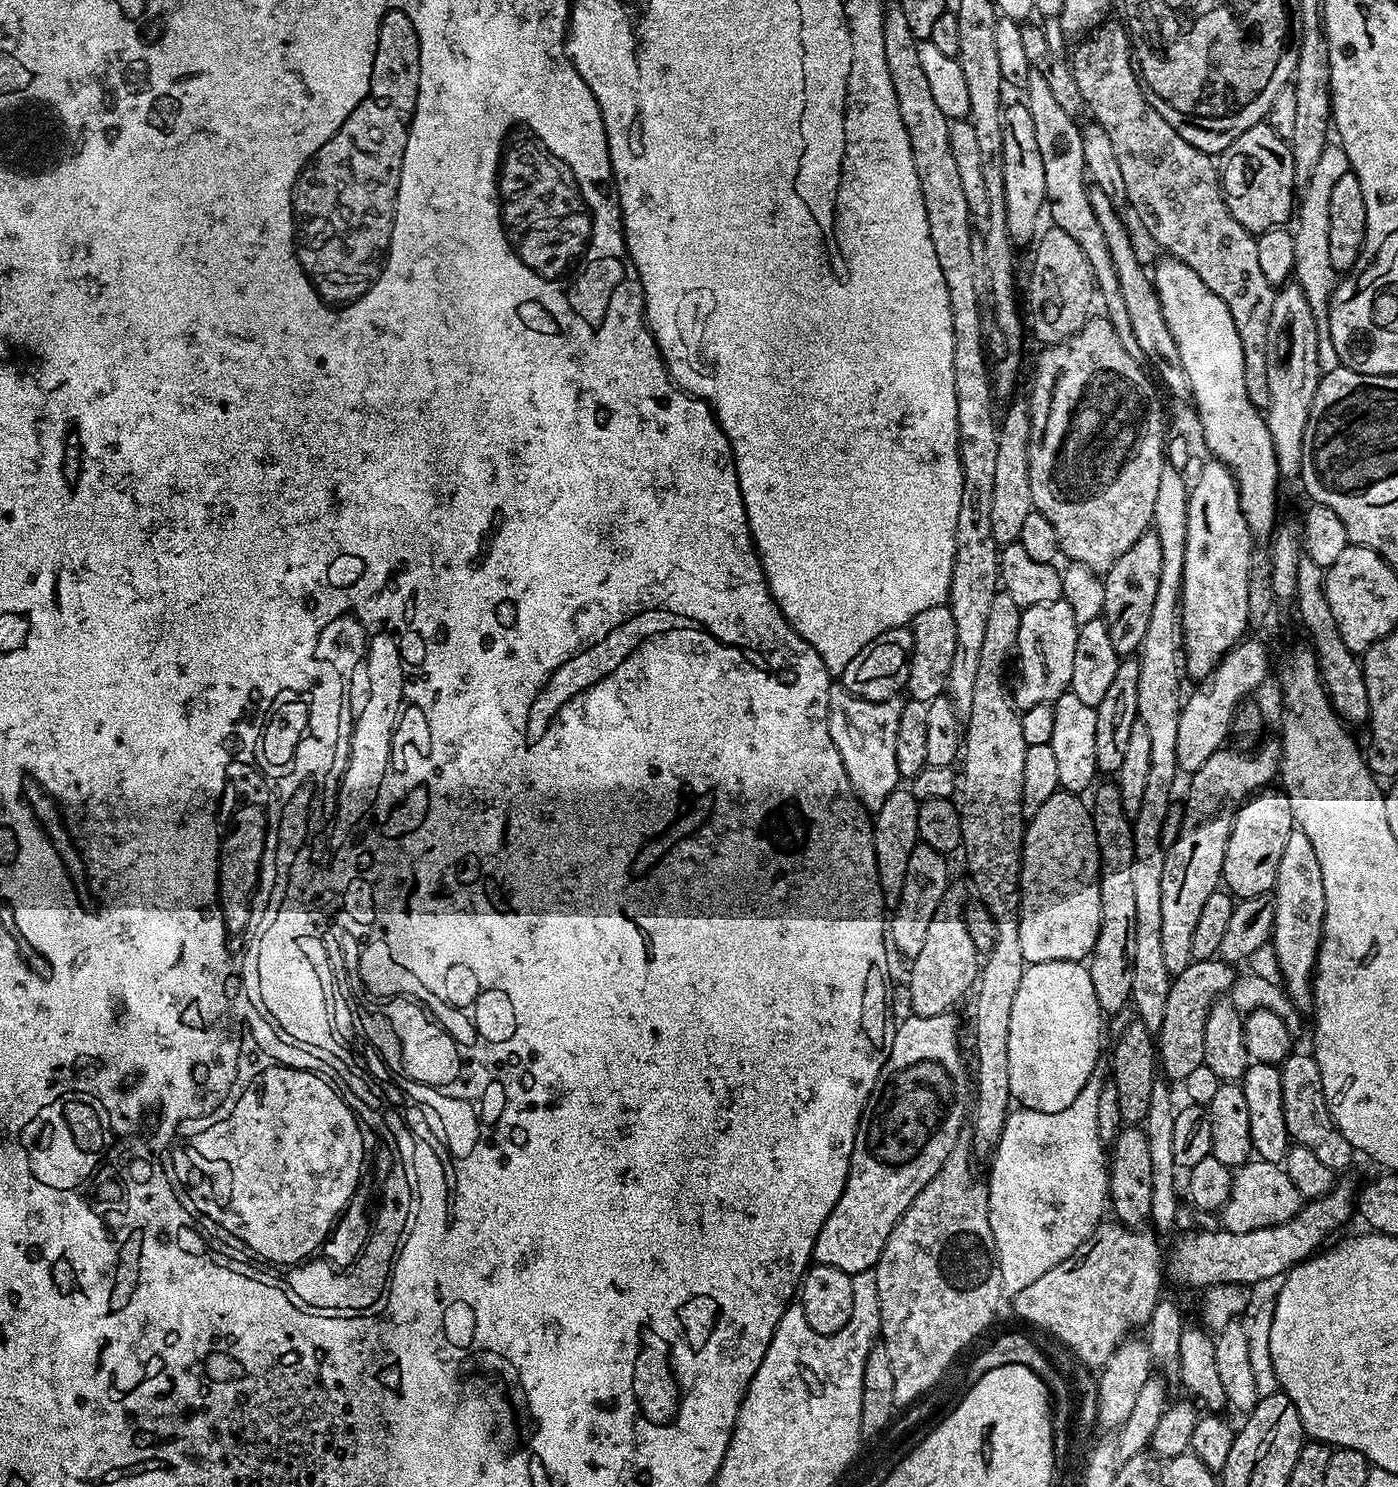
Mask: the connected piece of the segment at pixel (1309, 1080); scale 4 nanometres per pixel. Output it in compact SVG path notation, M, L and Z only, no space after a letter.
M1299 1050L1293 1051L1288 1059L1283 1061L1280 1068L1280 1081L1282 1082L1282 1106L1286 1114L1286 1126L1289 1137L1295 1143L1314 1150L1315 1156L1325 1166L1340 1174L1343 1168L1352 1164L1354 1149L1342 1134L1342 1130L1334 1122L1330 1110L1326 1106L1326 1098L1322 1090L1322 1074L1315 1055L1303 1056Z

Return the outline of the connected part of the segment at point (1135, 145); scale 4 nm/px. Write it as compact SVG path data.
M1108 18L1073 47L1076 49L1070 55L1070 67L1074 82L1078 82L1085 109L1092 111L1091 119L1106 130L1114 146L1126 185L1126 201L1132 204L1149 238L1165 248L1171 259L1181 260L1198 274L1206 287L1226 302L1226 310L1234 318L1234 330L1238 330L1238 342L1242 342L1246 398L1258 410L1267 410L1270 386L1266 383L1266 330L1277 289L1266 282L1266 274L1260 269L1256 236L1234 219L1226 206L1217 161L1190 146L1142 94L1127 27L1117 20Z

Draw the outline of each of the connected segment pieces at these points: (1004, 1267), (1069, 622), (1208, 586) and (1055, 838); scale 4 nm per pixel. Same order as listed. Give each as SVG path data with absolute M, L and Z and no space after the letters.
M1093 1074L1086 1086L1082 1086L1078 1098L1074 1098L1066 1110L1058 1110L1058 1114L1022 1107L1009 1111L1002 1138L990 1157L992 1169L986 1177L990 1230L994 1234L1005 1297L1018 1295L1026 1286L1038 1282L1046 1270L1070 1258L1102 1222L1100 1215L1106 1212L1108 1204L1108 1160L1106 1144L1098 1136L1097 1105L1105 1081L1104 1076Z
M1063 598L1046 602L1042 606L1030 606L1021 611L1016 643L1018 660L1020 656L1020 681L1017 682L1016 688L1014 684L1014 703L1017 709L1023 710L1030 706L1055 702L1063 692L1069 691L1074 674L1074 646L1078 642L1079 633L1080 625Z
M1215 458L1209 461L1201 466L1188 493L1186 566L1180 591L1182 668L1196 682L1211 674L1224 653L1239 644L1250 628L1247 587L1254 537L1236 499L1236 479L1231 470Z
M1057 790L1046 802L1042 802L1042 810L1034 814L1027 821L1024 829L1024 853L1020 863L1020 925L1018 926L1018 942L1022 942L1022 958L1025 965L1041 964L1042 962L1058 962L1059 960L1083 961L1091 957L1092 947L1096 945L1100 919L1102 918L1102 902L1100 901L1100 861L1096 859L1096 839L1094 838L1094 826L1092 814L1087 803L1084 804L1079 795Z

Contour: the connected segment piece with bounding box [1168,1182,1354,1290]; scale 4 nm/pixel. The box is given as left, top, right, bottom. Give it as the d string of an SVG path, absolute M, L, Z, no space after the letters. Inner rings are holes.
M1343 1182L1332 1185L1331 1190L1325 1196L1317 1200L1307 1201L1300 1211L1295 1212L1286 1222L1266 1226L1262 1230L1250 1230L1249 1232L1188 1232L1176 1240L1172 1248L1172 1257L1168 1260L1168 1272L1180 1284L1189 1284L1192 1288L1207 1290L1213 1284L1238 1284L1251 1286L1262 1282L1262 1278L1274 1278L1284 1276L1291 1268L1296 1267L1301 1260L1307 1260L1321 1247L1320 1243L1331 1234L1335 1228L1340 1228L1348 1219L1354 1216L1354 1188Z

